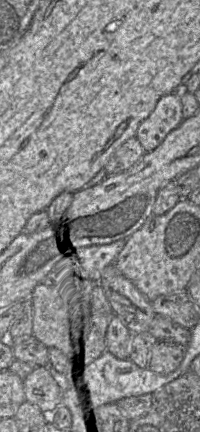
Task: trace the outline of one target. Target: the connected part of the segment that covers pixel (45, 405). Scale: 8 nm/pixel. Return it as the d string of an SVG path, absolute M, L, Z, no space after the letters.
M36 367L23 379L25 401L38 407L45 415L61 403L62 390L48 370Z

